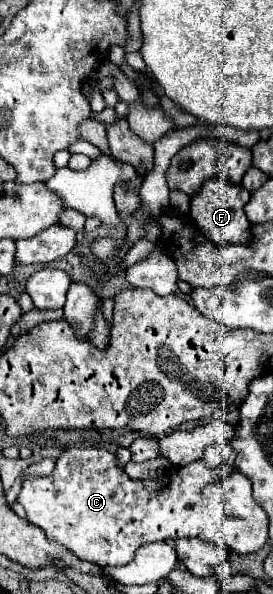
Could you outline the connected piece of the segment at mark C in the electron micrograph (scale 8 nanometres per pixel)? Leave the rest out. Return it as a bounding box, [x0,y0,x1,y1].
[18,448,232,566]

